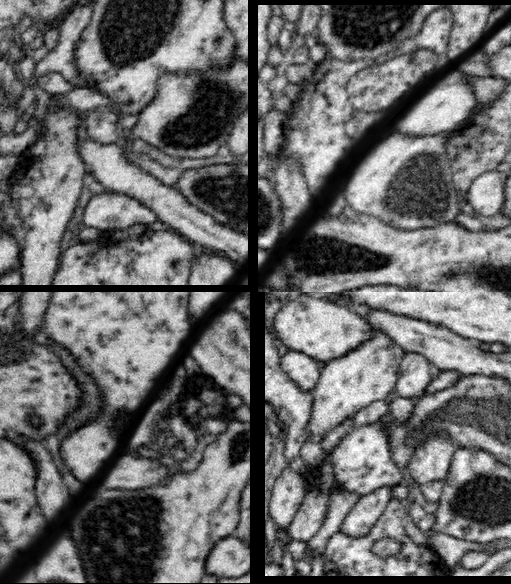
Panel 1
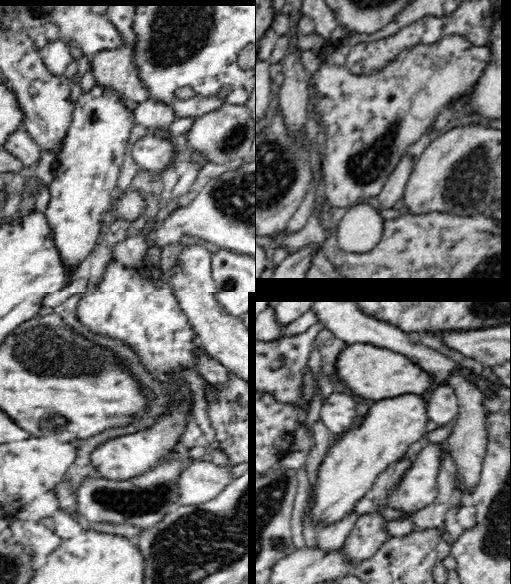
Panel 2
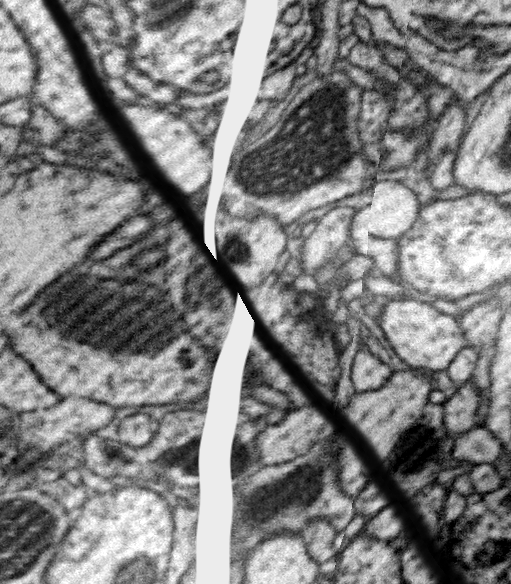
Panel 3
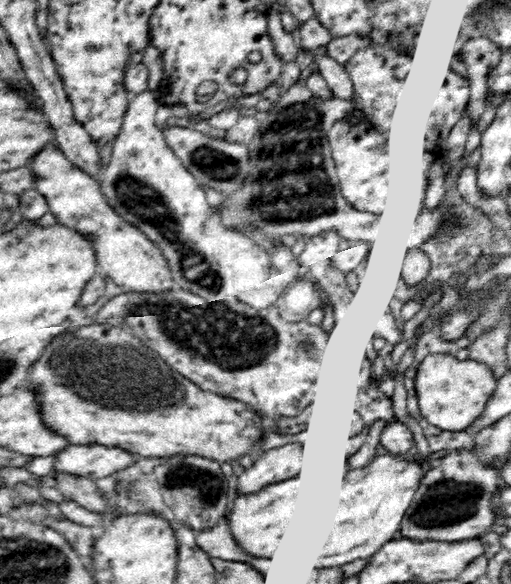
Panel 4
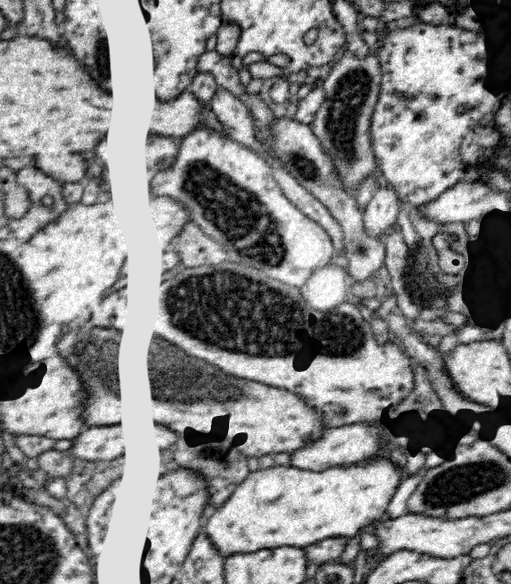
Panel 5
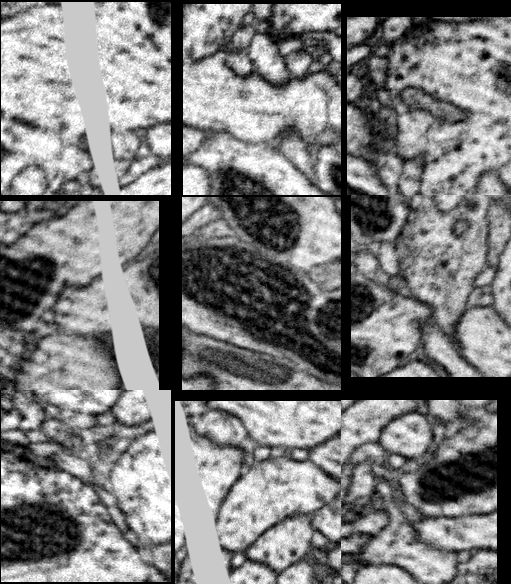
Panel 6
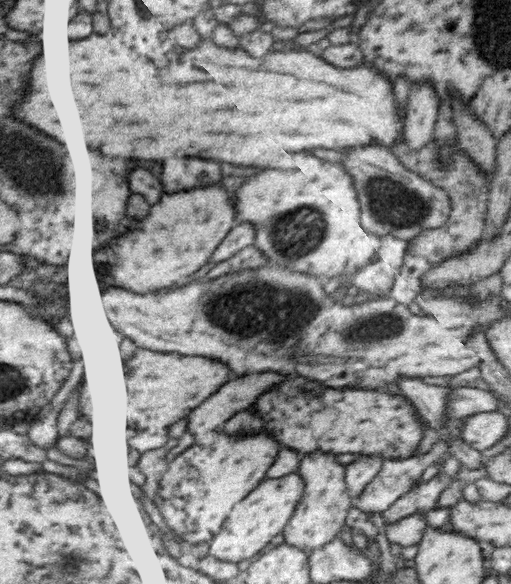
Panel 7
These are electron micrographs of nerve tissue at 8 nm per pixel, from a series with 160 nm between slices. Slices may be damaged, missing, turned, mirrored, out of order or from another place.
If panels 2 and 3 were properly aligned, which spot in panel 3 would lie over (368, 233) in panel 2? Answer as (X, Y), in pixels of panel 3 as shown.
(386, 216)

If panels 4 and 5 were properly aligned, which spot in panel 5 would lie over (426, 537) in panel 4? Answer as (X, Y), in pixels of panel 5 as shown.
(416, 525)

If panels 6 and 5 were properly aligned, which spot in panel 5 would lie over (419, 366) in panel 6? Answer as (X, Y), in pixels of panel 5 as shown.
(434, 401)

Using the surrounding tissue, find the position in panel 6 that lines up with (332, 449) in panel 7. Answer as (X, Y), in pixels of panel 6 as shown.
(315, 447)

